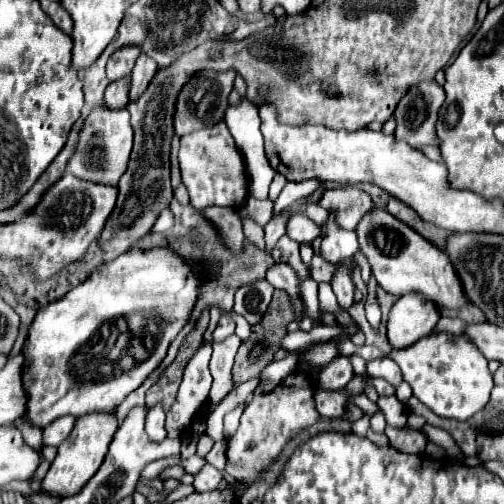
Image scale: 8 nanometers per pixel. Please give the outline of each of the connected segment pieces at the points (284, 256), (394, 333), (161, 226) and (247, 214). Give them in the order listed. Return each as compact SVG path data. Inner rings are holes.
M283 235L281 239L279 239L279 243L275 245L275 251L273 251L273 259L275 261L287 261L291 267L293 267L293 271L299 275L299 279L307 279L307 277L311 277L311 271L305 267L305 263L301 261L301 255L299 255L299 245L293 241L293 239L289 239L287 235Z
M419 293L403 295L389 313L387 339L393 349L405 349L417 339L431 335L441 313L437 305Z
M169 207L165 208L157 218L155 225L152 227L150 234L155 232L164 232L169 228L173 227L175 224L175 219L173 214L171 213Z
M249 194L244 206L239 208L241 218L251 218L261 226L267 225L273 215L273 203L269 199L258 200Z

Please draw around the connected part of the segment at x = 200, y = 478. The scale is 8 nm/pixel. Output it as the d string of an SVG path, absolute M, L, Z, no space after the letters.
M205 465L195 475L195 481L193 481L193 485L195 485L195 489L199 493L203 493L203 491L215 491L215 489L219 489L221 483L223 483L223 473L217 471L213 465Z

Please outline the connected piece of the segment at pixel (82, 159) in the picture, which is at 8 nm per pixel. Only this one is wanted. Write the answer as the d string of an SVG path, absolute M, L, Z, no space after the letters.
M105 103L97 105L89 117L85 119L81 131L79 131L79 143L75 157L77 163L69 163L67 173L77 175L79 179L91 179L91 181L109 181L109 185L117 185L121 175L127 169L129 155L133 147L133 129L129 123L129 111L127 109L109 109Z

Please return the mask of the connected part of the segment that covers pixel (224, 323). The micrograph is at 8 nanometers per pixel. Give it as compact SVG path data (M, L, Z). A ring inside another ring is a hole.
M223 317L223 319L219 321L219 325L215 327L215 331L213 331L213 341L223 341L223 339L229 337L233 331L235 331L235 323L233 323L233 319Z

